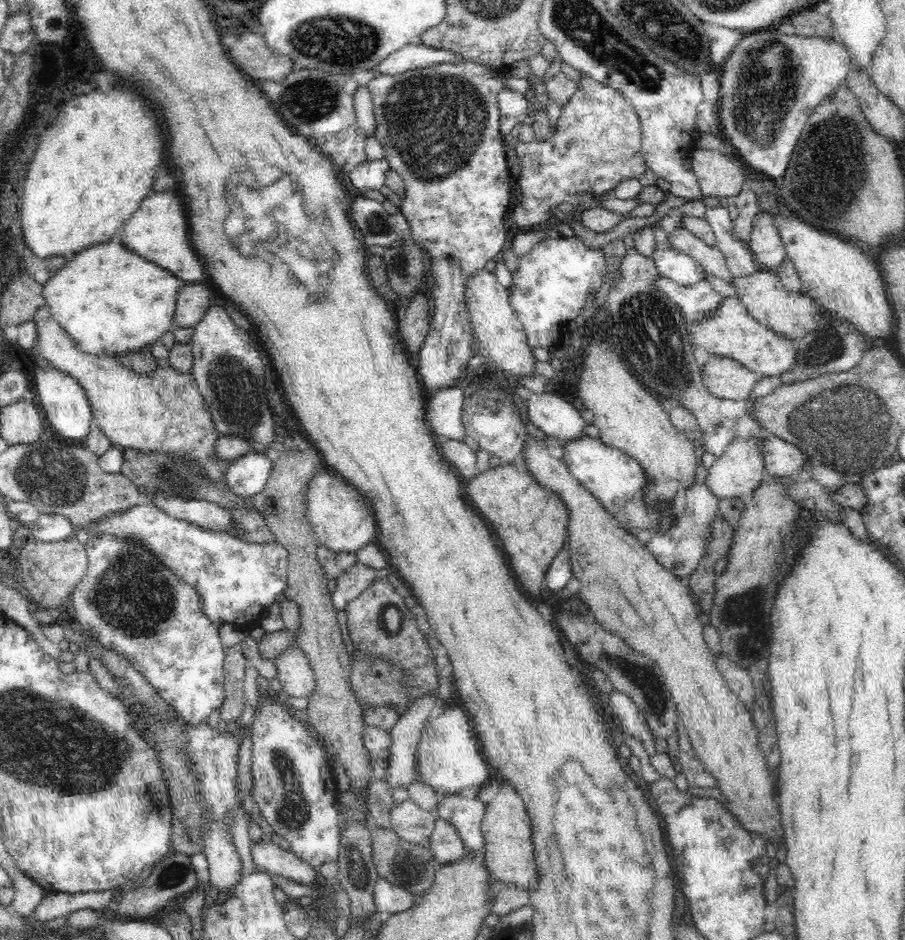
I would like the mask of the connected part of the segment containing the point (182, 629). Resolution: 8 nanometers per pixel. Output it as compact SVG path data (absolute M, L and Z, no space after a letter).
M105 532L104 535L98 535L96 539L90 539L86 542L85 549L88 560L87 572L84 578L76 584L76 588L72 590L69 599L69 607L75 614L76 619L80 621L81 626L88 634L98 640L98 643L104 649L113 650L121 654L125 660L134 666L136 671L145 676L149 684L158 693L158 696L177 712L177 716L185 724L196 726L198 722L206 722L214 710L220 709L224 700L223 662L225 655L224 647L222 647L222 643L220 642L219 626L212 623L212 620L208 619L208 616L204 614L203 602L200 600L198 590L195 590L195 586L190 586L187 582L183 582L183 579L180 579L180 576L176 575L176 572L172 572L168 567L162 566L156 560L156 555L152 551L148 551L147 546L143 546L143 543L134 543L132 539L120 539L120 536L108 535L108 532Z

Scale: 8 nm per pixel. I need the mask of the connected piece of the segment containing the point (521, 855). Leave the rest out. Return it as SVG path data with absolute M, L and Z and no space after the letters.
M510 784L500 786L500 794L484 808L481 832L486 836L485 862L493 878L502 884L517 884L522 890L529 890L536 882L536 861L532 846L532 823L522 797Z

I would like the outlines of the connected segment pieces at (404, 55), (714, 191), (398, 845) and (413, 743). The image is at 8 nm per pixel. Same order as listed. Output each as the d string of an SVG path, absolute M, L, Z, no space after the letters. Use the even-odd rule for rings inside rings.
M414 43L404 46L398 52L388 56L388 59L382 60L378 66L372 68L376 77L384 75L396 75L415 70L416 68L424 68L434 66L434 64L442 62L467 62L458 54L446 50L436 50L434 48L426 48L421 44Z
M693 148L690 153L692 153L691 169L698 177L703 196L737 198L742 191L746 175L733 159L720 153L719 150Z
M371 827L370 835L372 835L372 861L379 876L388 880L396 888L408 890L416 897L426 893L434 882L438 868L431 849L402 840L393 828Z
M419 698L410 704L393 726L385 778L390 788L407 788L416 779L416 750L422 728L436 712L436 698Z

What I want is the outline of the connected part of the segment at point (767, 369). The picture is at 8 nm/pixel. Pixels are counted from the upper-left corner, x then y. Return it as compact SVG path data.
M728 297L723 298L718 308L710 313L705 319L694 321L693 327L689 328L689 337L692 340L693 348L700 346L710 355L720 355L724 358L736 359L742 366L748 367L748 370L760 374L761 377L776 377L782 373L788 372L794 365L798 350L794 347L794 340L784 334L776 334L770 330L764 323L758 322L752 315L747 313L747 309L740 298Z

